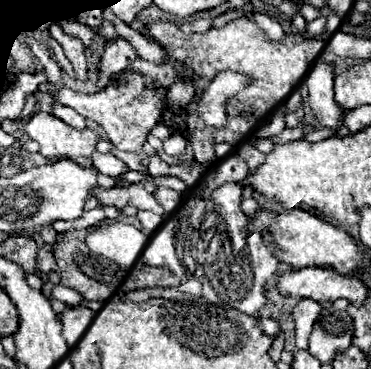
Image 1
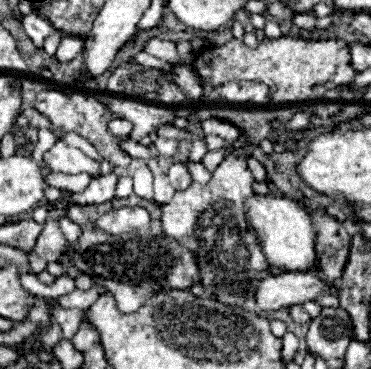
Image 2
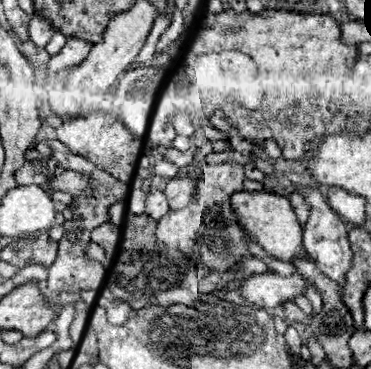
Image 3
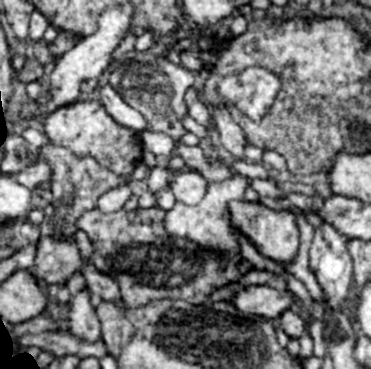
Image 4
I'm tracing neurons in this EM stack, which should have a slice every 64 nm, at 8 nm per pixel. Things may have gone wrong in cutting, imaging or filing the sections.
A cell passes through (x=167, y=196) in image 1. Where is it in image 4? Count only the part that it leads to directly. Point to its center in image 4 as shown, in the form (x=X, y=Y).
(x=189, y=188)

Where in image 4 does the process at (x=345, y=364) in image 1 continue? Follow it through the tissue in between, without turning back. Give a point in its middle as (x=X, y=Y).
(x=369, y=354)

